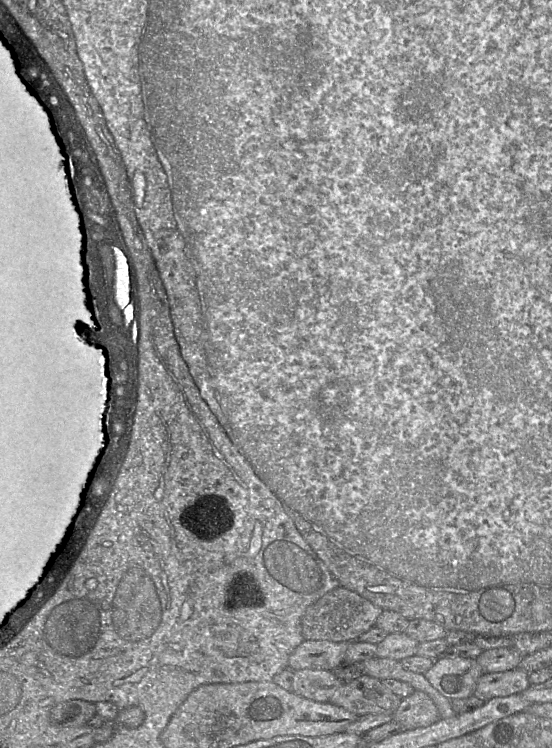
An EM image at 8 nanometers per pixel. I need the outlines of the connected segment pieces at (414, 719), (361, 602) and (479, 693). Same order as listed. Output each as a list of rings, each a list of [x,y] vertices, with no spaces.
[[[414,691],[413,694],[402,699],[393,713],[393,721],[403,726],[406,731],[428,727],[440,719],[435,703],[421,691]]]
[[[339,586],[307,608],[301,620],[302,635],[306,641],[351,642],[375,626],[383,611],[356,592]]]
[[[519,668],[483,674],[477,681],[473,696],[488,701],[521,693],[530,686],[528,676],[528,672]]]

